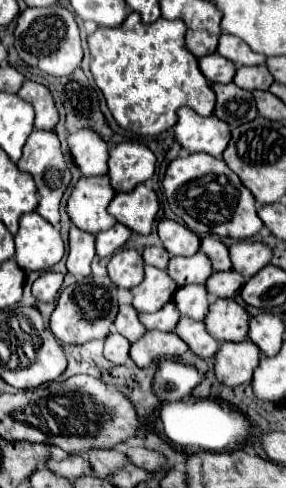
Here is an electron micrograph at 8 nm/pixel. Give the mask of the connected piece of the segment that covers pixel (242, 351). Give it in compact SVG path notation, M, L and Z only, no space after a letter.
M244 340L244 342L238 342L238 344L234 344L234 342L222 342L220 350L214 356L216 378L222 384L226 384L226 386L246 384L246 382L252 380L252 372L258 366L258 360L260 360L260 352L258 352L258 346L252 340Z

